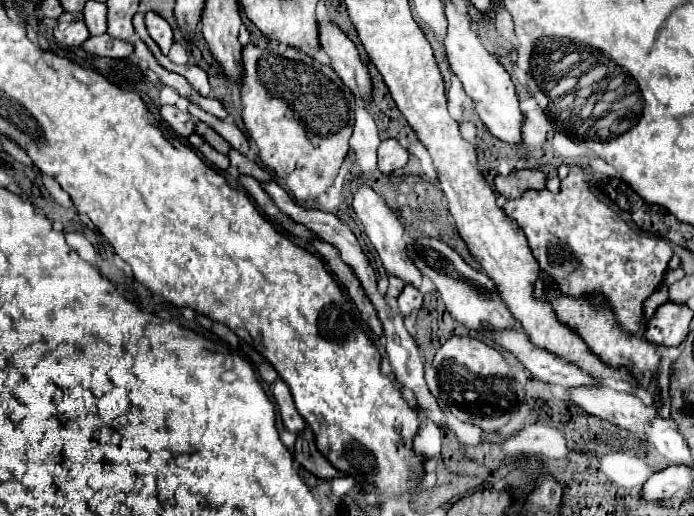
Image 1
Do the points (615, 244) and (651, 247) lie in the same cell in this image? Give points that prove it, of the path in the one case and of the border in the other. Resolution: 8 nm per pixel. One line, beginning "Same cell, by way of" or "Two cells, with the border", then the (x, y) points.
Same cell, by way of (636, 246), (645, 248)

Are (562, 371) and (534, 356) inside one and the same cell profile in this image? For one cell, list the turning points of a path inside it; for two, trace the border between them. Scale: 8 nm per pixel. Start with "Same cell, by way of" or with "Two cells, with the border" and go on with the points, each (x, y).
Same cell, by way of (548, 360)

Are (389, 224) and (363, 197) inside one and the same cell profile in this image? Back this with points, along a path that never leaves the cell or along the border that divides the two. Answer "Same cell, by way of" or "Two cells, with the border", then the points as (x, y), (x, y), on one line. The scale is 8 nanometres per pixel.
Same cell, by way of (371, 210)

